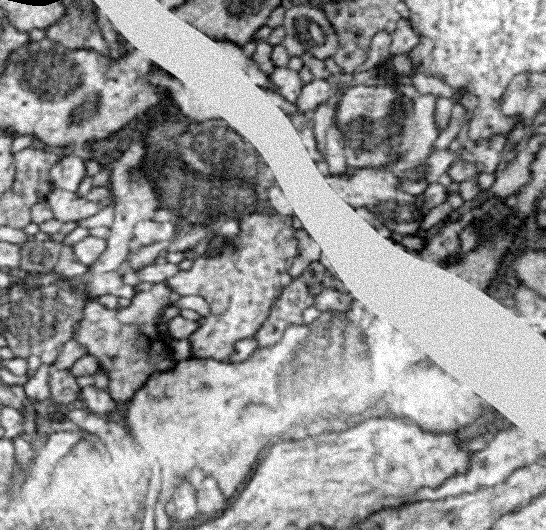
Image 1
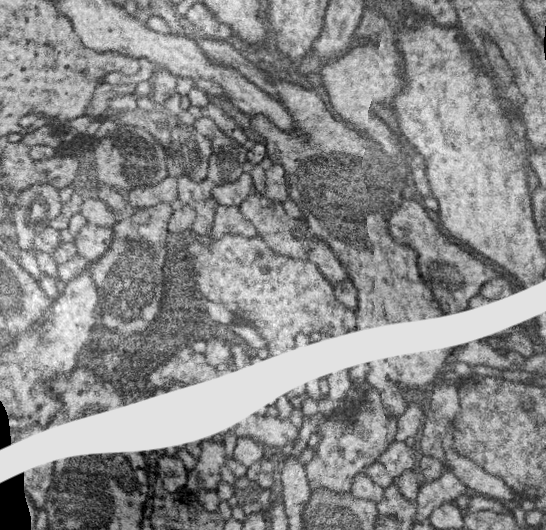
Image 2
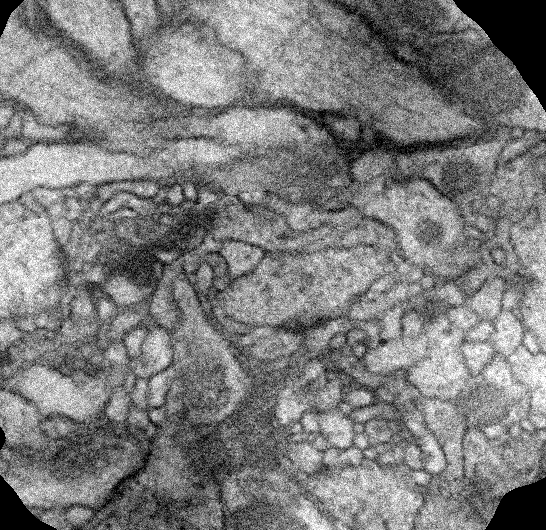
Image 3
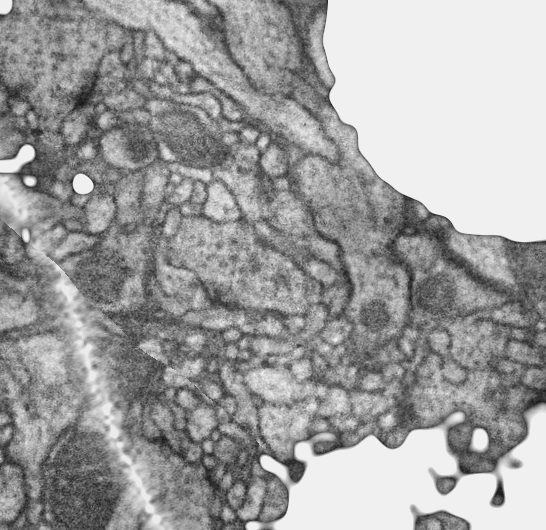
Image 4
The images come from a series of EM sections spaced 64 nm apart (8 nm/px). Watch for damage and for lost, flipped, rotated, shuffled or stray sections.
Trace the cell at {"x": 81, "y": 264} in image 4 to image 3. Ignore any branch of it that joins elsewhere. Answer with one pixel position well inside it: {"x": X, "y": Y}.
{"x": 211, "y": 381}

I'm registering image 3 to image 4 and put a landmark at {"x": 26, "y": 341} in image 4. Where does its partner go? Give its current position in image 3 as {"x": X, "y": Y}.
{"x": 137, "y": 482}

